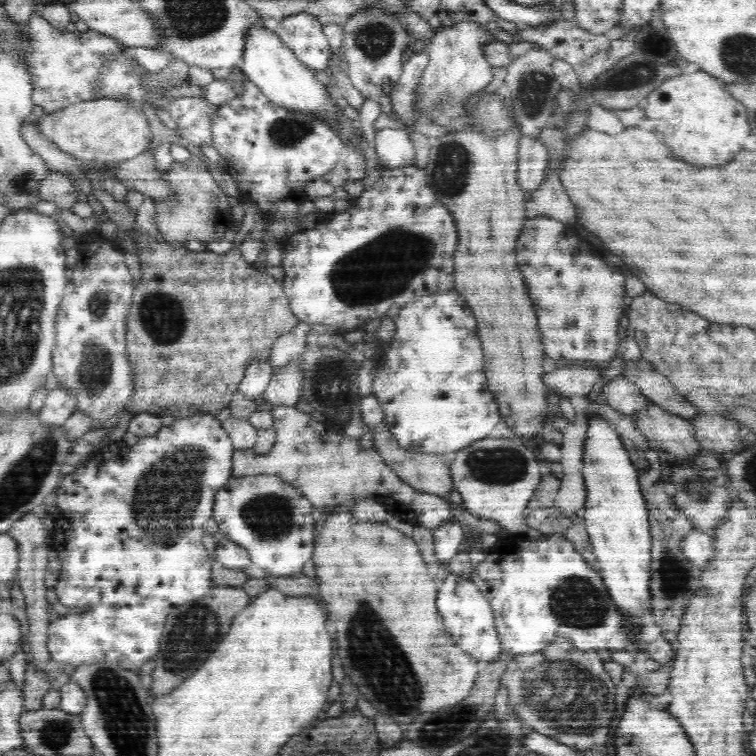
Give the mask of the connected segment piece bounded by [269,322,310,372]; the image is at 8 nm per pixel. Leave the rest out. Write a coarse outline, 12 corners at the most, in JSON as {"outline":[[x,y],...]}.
{"outline":[[310,323],[277,338],[269,356],[274,372],[307,349]]}

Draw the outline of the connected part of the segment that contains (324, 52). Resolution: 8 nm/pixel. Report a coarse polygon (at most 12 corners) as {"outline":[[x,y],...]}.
{"outline":[[310,14],[286,16],[274,30],[306,67],[322,72],[333,54]]}

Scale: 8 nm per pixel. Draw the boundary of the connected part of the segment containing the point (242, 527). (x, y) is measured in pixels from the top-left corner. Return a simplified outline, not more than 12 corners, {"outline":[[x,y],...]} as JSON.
{"outline":[[278,476],[230,477],[213,519],[272,576],[302,573],[318,513]]}

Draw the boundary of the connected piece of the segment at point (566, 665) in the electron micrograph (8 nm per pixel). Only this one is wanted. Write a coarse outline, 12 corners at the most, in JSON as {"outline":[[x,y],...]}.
{"outline":[[562,638],[511,656],[522,724],[578,751],[612,742],[617,686]]}

